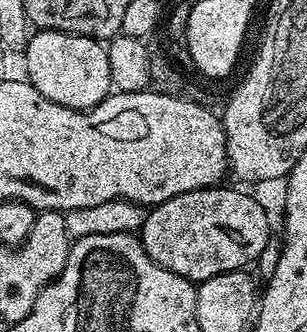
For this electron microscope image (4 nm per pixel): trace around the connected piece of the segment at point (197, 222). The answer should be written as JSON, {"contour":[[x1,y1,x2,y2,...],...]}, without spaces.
{"contour":[[224,188,186,191,182,195,174,195,174,199,166,199,161,205,151,206,147,210,144,225,138,230,146,255,150,255,154,263,174,271,174,275,182,275,193,283,214,279,214,275,222,275,226,271,251,266,262,255,270,239,268,213,250,194,243,193,240,189]]}

